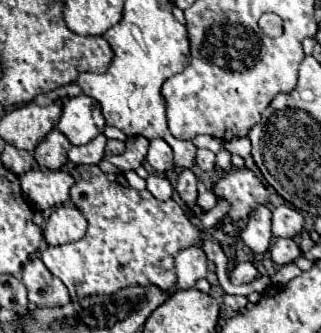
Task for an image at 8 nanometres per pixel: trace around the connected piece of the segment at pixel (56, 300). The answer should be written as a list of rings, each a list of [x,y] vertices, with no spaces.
[[[31,257],[23,269],[23,285],[29,291],[29,301],[37,307],[59,307],[69,303],[69,291],[61,279],[57,279],[43,265],[39,257]]]

